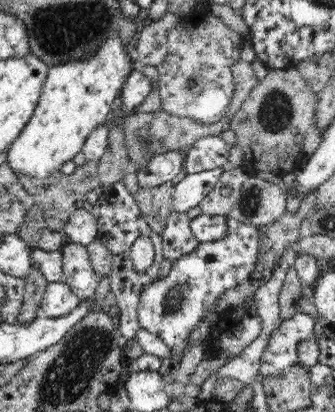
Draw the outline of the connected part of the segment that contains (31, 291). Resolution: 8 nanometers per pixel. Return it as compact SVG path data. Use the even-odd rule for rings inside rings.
M34 268L29 273L25 285L23 305L21 305L21 311L16 315L19 324L26 325L29 322L33 322L36 316L40 314L40 304L48 283L48 279L41 274L39 269Z

